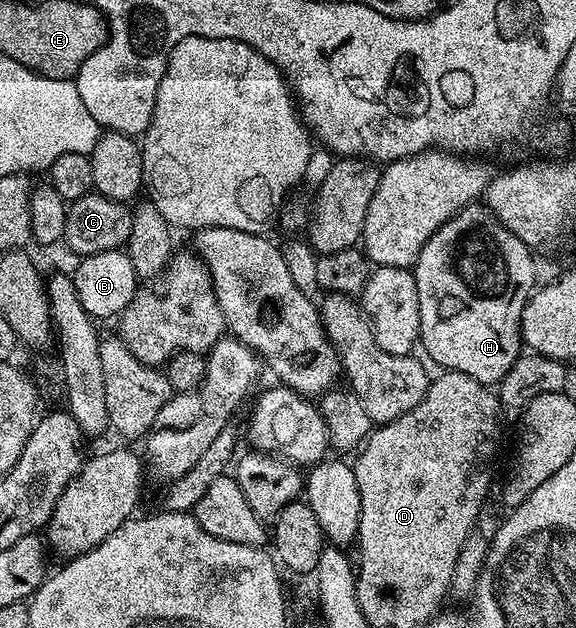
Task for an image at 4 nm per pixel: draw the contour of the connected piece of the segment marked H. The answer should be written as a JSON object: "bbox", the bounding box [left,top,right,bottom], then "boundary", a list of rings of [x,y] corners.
{"bbox":[411,202,538,385],"boundary":[[[477,202],[469,204],[467,207],[462,208],[461,211],[456,212],[450,220],[443,222],[443,226],[439,226],[439,230],[435,230],[435,234],[431,234],[431,238],[427,238],[417,263],[413,265],[411,271],[415,278],[415,290],[419,290],[419,326],[421,327],[419,344],[422,349],[425,347],[426,354],[438,364],[438,369],[462,372],[471,378],[475,378],[480,384],[500,385],[502,378],[507,374],[507,370],[511,370],[511,366],[515,366],[517,357],[522,355],[523,352],[521,315],[530,296],[535,291],[535,285],[538,283],[537,264],[533,261],[533,256],[534,253],[523,241],[515,238],[515,234],[511,234],[511,230],[507,230],[507,226],[503,226],[497,221],[488,208]]]}

